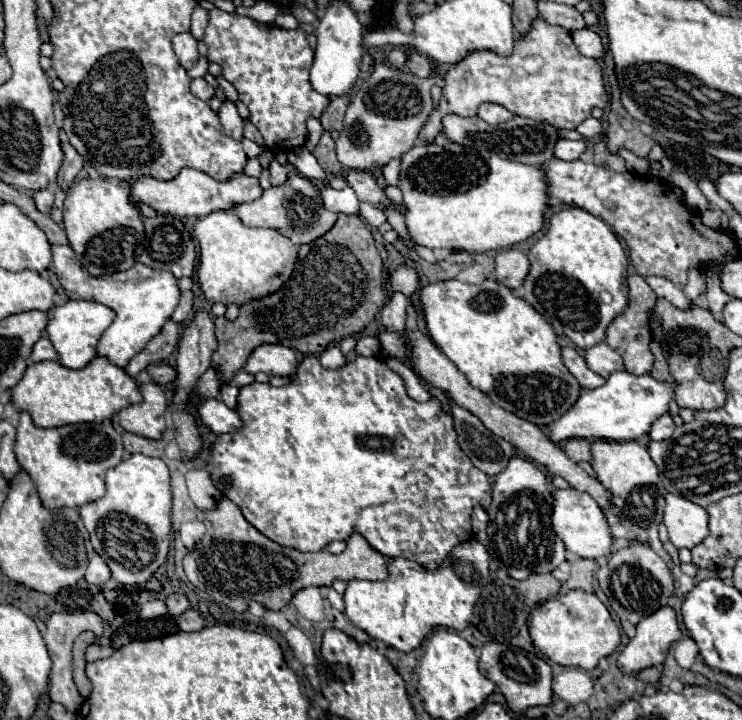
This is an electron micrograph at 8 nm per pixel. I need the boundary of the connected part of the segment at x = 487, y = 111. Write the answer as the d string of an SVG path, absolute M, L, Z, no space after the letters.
M485 102L479 106L479 118L483 118L487 124L501 124L501 122L507 122L513 118L513 114L503 108L501 104L493 104L493 102Z

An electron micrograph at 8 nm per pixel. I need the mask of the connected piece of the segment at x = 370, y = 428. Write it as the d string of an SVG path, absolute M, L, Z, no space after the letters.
M305 356L305 360L297 368L295 380L287 386L277 388L271 384L253 382L253 384L239 388L237 414L239 414L243 426L235 432L219 434L215 438L215 442L211 444L211 458L205 468L211 476L211 482L215 484L215 488L225 498L229 498L231 502L235 502L241 508L245 520L251 526L255 526L261 534L265 534L269 540L273 540L281 546L295 548L299 552L317 552L317 550L323 550L333 540L347 540L353 532L359 532L371 544L371 548L377 550L379 554L401 556L401 558L407 558L407 560L421 564L427 570L435 570L443 562L443 558L451 552L453 546L473 538L473 530L471 530L473 504L477 502L483 508L489 506L491 480L485 472L475 468L471 464L471 460L461 452L461 448L457 444L457 432L453 428L453 420L449 414L445 414L441 410L441 402L437 398L431 398L429 402L419 404L413 398L409 398L405 392L403 380L393 370L389 370L385 364L381 364L381 360L377 360L375 356L371 356L371 358L359 356L355 362L347 362L343 368L337 368L337 370L327 370L319 364L319 360L315 356Z

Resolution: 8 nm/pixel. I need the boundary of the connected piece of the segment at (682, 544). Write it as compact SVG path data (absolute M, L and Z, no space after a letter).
M679 494L665 496L663 524L669 530L669 540L675 548L693 548L707 536L707 512L705 508L685 500Z

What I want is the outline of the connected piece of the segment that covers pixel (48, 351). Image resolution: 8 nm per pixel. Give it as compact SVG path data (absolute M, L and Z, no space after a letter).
M43 334L31 352L31 362L43 362L43 360L57 360L57 352L53 352L53 346L49 344L49 338Z

